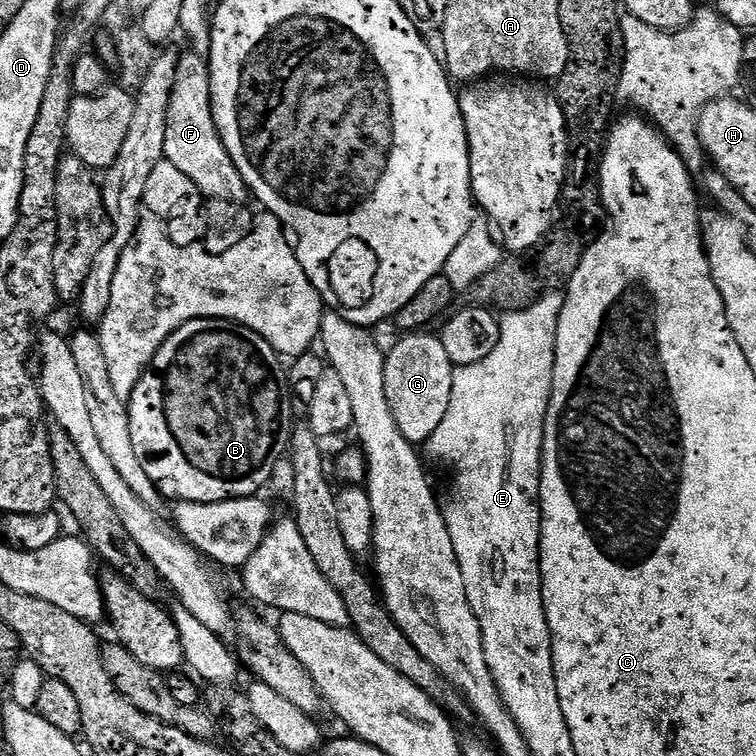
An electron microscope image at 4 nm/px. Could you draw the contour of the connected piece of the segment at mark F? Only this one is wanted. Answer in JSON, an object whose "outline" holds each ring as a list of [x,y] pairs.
{"outline":[[[192,50],[185,51],[178,62],[174,90],[166,110],[166,146],[164,159],[169,160],[194,186],[200,195],[210,200],[233,200],[239,204],[249,199],[250,193],[238,166],[230,158],[212,113],[210,94],[210,70],[208,61]]]}

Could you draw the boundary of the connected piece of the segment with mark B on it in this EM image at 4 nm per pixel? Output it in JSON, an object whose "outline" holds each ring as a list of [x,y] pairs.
{"outline":[[[191,320],[177,328],[169,336],[168,341],[156,352],[143,378],[138,382],[134,394],[126,402],[128,417],[130,418],[130,439],[134,442],[134,454],[138,454],[138,462],[142,462],[142,470],[150,474],[154,486],[161,496],[172,502],[185,500],[186,502],[222,502],[223,500],[237,500],[243,496],[255,496],[260,487],[272,476],[276,463],[285,459],[290,448],[290,437],[294,427],[294,419],[288,412],[284,412],[284,383],[289,383],[290,376],[286,371],[285,361],[280,353],[275,352],[254,330],[242,328],[232,323],[231,320]]]}

